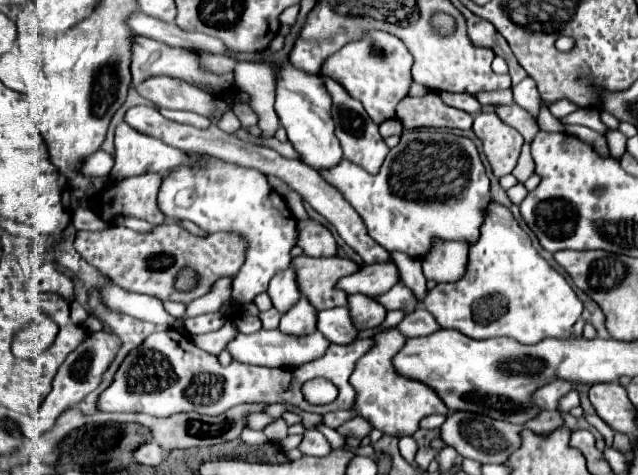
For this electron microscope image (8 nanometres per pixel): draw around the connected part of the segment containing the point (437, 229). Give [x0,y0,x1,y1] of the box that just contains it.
[321,128,491,260]

